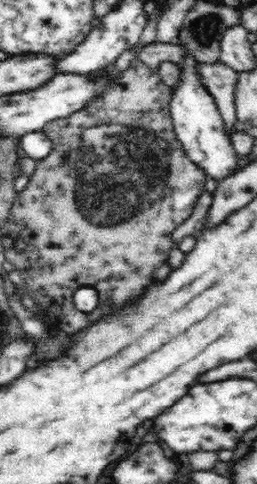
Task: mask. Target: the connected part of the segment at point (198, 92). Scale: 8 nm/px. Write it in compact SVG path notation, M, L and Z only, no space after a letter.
M181 63L181 85L175 89L170 103L173 132L193 166L218 183L240 171L239 152L235 150L228 127L213 100L213 96L194 77L191 64Z

